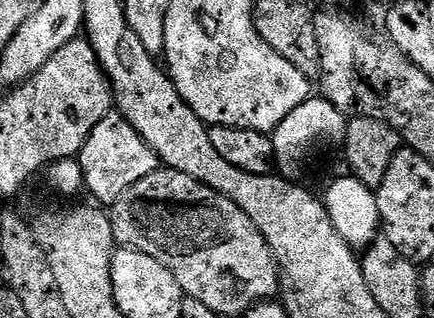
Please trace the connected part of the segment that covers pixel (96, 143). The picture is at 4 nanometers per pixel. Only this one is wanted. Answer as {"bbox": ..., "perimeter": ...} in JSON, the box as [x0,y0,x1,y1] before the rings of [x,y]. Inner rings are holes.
{"bbox":[77,111,161,207],"perimeter":[[[115,111],[93,127],[93,135],[89,135],[77,160],[83,172],[86,192],[91,192],[96,197],[94,200],[103,207],[115,205],[117,199],[133,187],[133,183],[141,183],[145,175],[153,175],[161,165],[159,156],[151,150],[149,143],[145,143],[145,139],[141,139],[141,135],[137,135],[127,120]]]}

